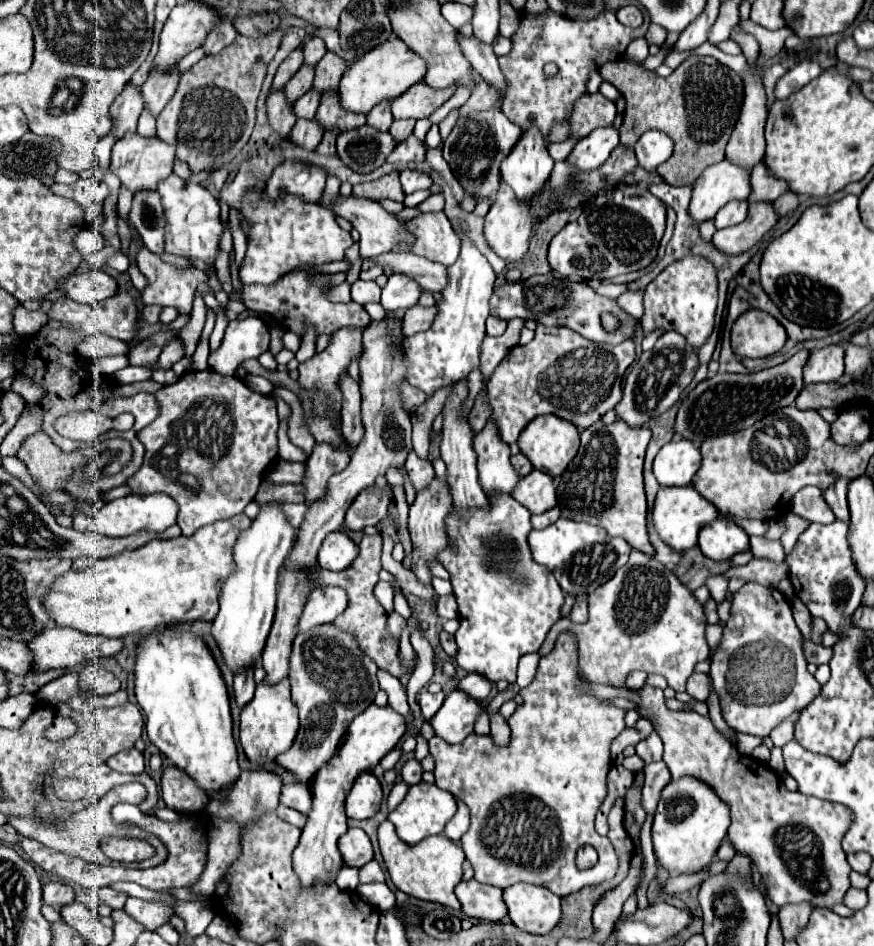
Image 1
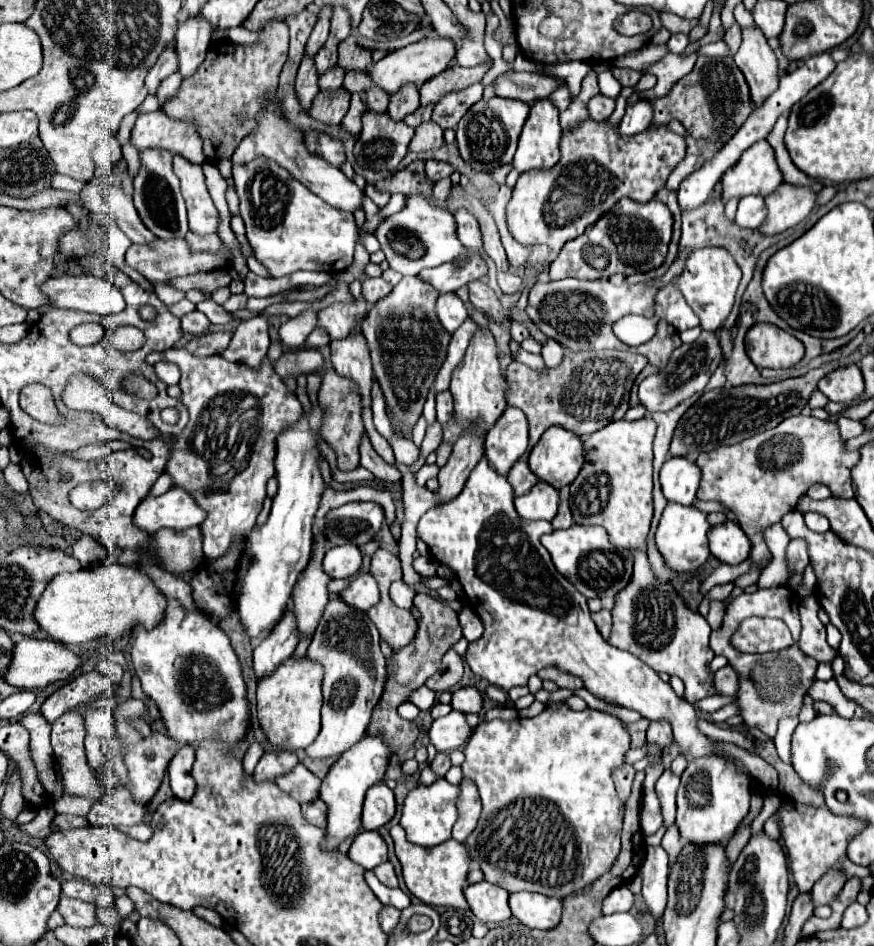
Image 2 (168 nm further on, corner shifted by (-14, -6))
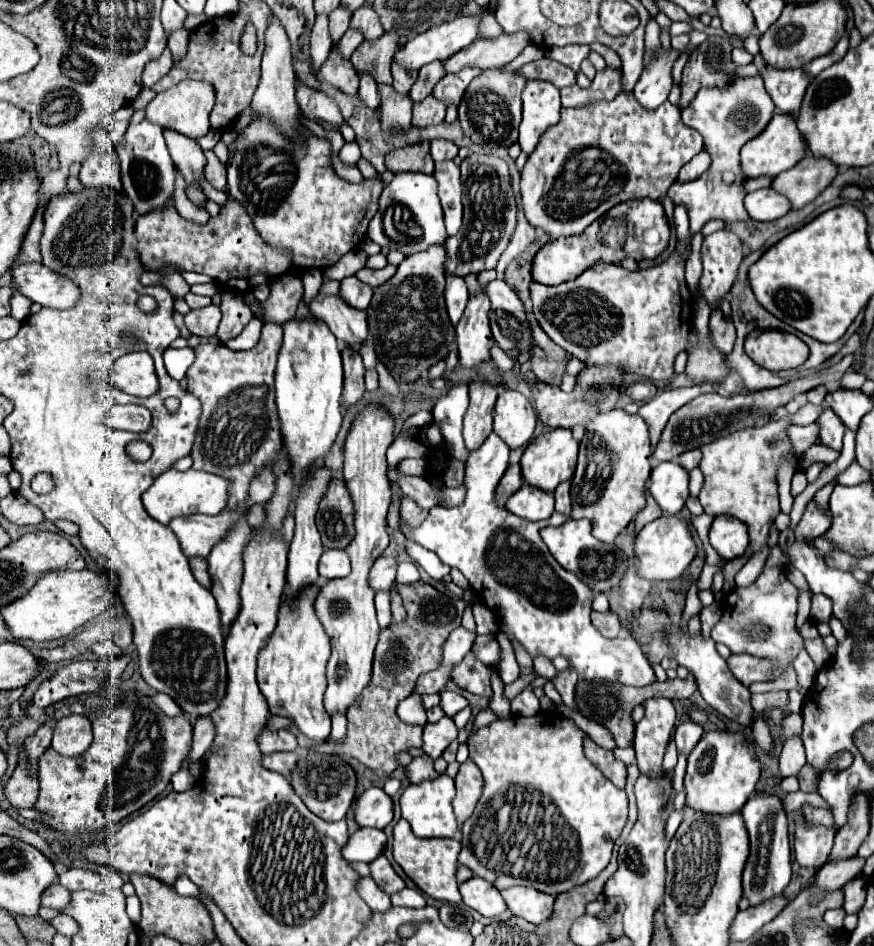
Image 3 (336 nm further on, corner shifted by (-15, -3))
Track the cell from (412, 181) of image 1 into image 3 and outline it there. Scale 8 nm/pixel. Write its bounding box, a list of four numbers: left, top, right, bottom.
[431,138,457,162]

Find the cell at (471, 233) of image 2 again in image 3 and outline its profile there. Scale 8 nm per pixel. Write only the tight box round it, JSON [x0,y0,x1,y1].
[433,160,463,236]

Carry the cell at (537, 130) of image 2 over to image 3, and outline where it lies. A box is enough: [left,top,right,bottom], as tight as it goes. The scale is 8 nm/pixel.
[519,80,559,154]

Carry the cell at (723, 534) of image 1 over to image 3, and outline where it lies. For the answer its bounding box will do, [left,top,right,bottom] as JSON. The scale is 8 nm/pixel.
[709,516,749,560]

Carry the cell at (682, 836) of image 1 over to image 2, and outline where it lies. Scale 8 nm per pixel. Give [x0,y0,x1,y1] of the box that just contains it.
[676,757,750,847]

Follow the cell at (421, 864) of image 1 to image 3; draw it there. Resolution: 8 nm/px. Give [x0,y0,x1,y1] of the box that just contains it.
[393,818,461,902]

